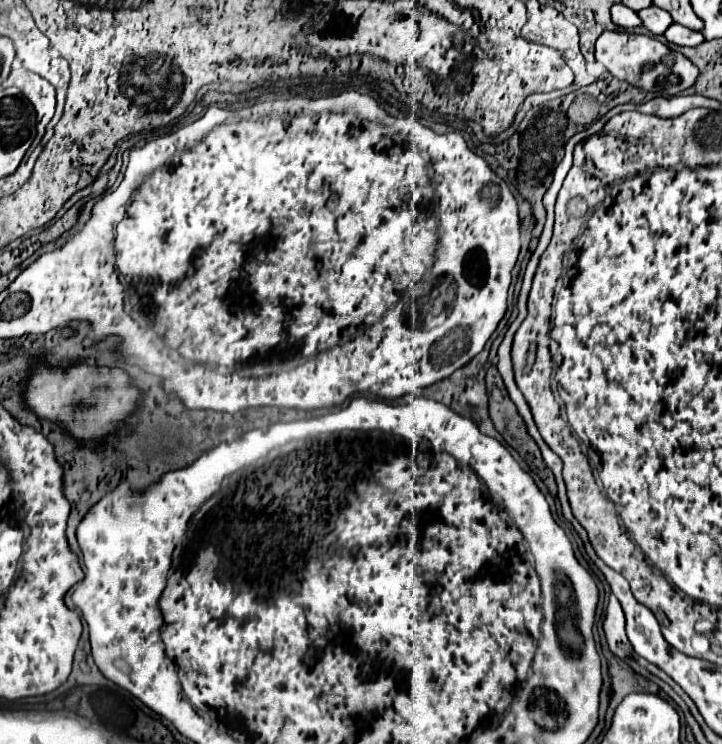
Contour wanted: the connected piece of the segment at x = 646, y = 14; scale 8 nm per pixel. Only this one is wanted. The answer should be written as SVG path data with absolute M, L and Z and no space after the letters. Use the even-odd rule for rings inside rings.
M655 5L639 11L639 17L643 19L643 27L647 27L655 35L663 35L667 31L667 25L673 25L669 15L671 13L667 13L665 9L659 9Z

